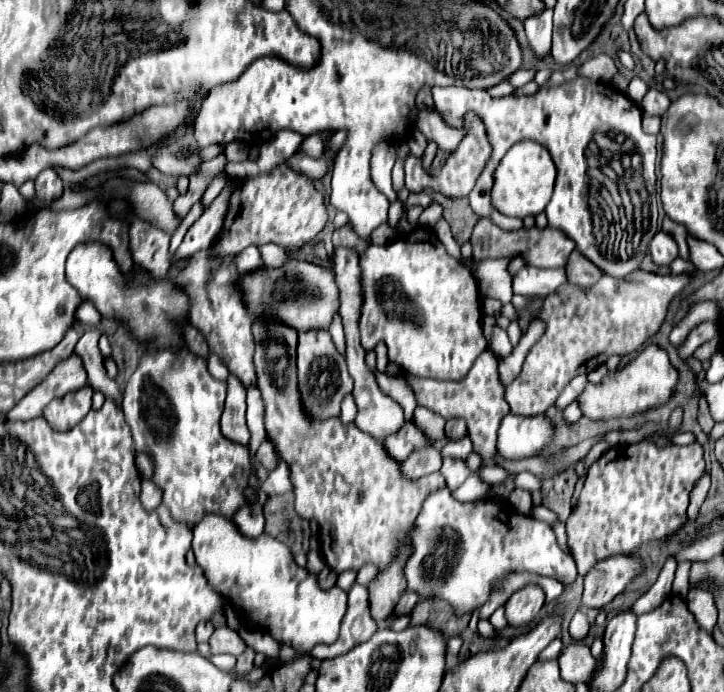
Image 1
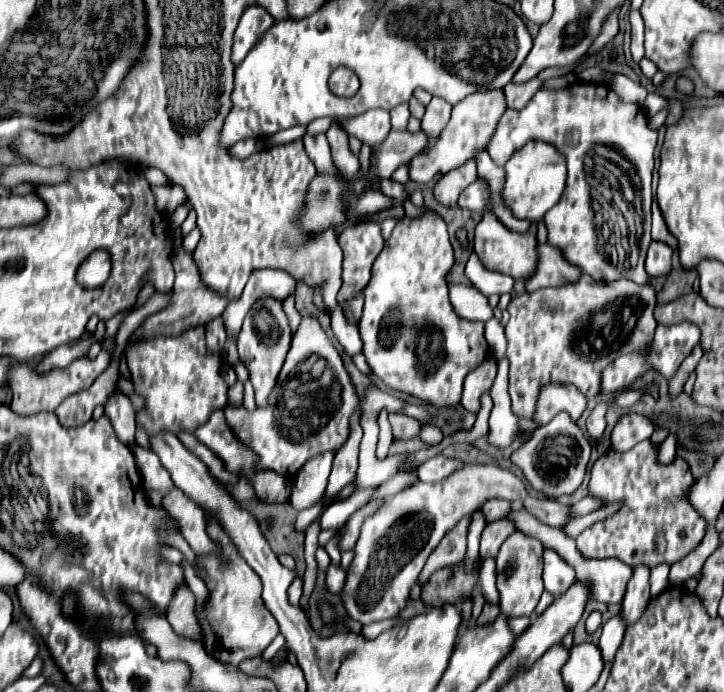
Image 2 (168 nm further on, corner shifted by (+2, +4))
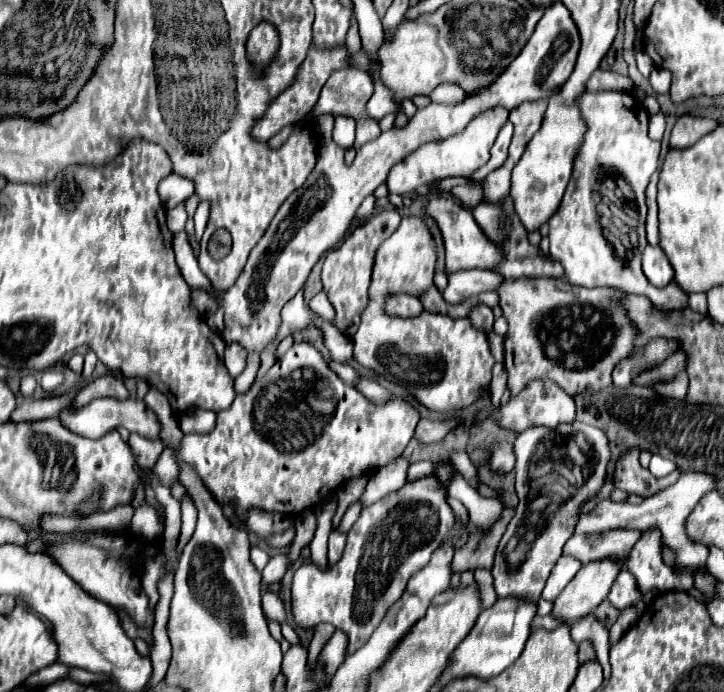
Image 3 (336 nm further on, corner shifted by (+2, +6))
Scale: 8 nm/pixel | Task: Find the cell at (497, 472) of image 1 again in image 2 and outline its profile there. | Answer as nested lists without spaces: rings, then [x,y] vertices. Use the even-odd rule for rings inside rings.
[[[437,454],[431,460],[427,460],[425,464],[421,464],[417,468],[417,474],[419,474],[419,480],[433,484],[433,482],[443,482],[445,478],[449,478],[453,472],[461,470],[463,466],[465,466],[465,462],[461,462],[457,458]]]

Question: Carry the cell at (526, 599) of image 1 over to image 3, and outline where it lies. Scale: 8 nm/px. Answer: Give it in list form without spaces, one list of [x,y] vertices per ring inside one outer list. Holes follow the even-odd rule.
[[[561,424],[557,430],[547,430],[547,428],[529,428],[521,432],[515,440],[515,454],[517,454],[517,464],[515,464],[515,474],[517,474],[517,496],[519,504],[515,510],[515,516],[511,524],[507,526],[507,532],[499,544],[495,564],[491,568],[493,578],[495,578],[495,590],[497,596],[519,596],[519,598],[533,598],[539,600],[541,590],[545,588],[545,582],[555,566],[555,562],[561,556],[561,550],[565,542],[573,536],[577,520],[579,520],[579,510],[587,500],[593,500],[599,492],[599,488],[605,482],[607,476],[607,464],[611,460],[611,450],[609,450],[609,440],[607,436],[589,424]]]

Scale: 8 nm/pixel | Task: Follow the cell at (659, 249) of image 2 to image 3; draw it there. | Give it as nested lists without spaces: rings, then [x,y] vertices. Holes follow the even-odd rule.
[[[647,246],[643,250],[643,258],[641,258],[643,274],[657,288],[663,288],[673,280],[673,268],[671,268],[669,260],[665,260],[665,258],[667,256],[663,256],[663,252],[659,252],[657,246]]]

